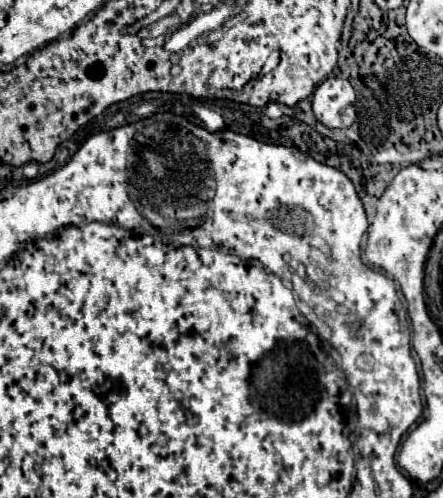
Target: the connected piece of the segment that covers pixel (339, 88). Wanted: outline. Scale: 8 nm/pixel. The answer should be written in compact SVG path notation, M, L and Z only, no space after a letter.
M329 77L313 93L315 119L333 129L349 127L357 117L355 99L355 89L347 79Z

